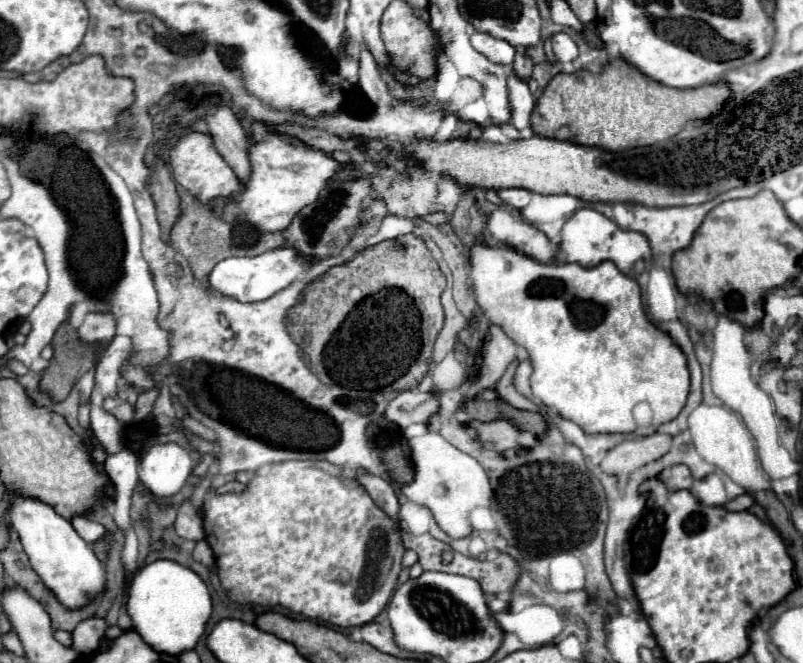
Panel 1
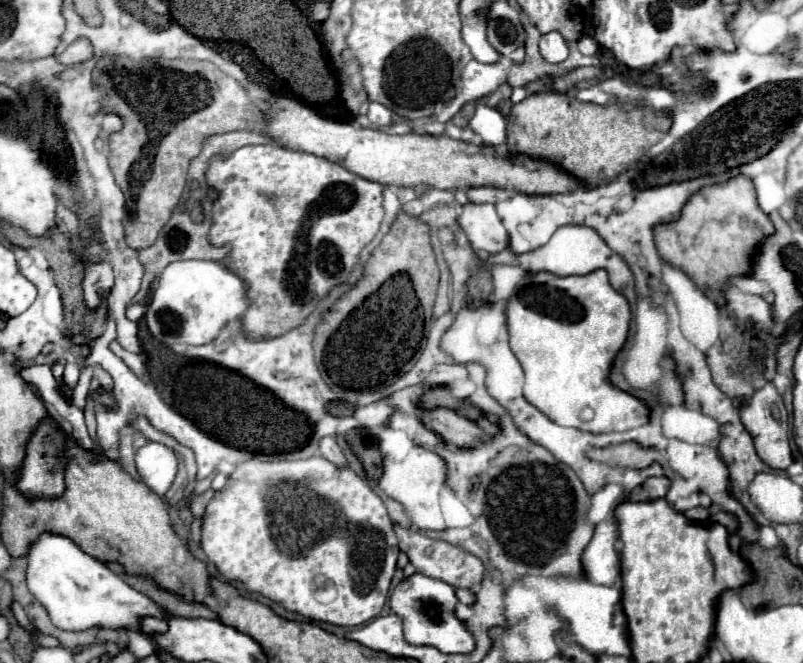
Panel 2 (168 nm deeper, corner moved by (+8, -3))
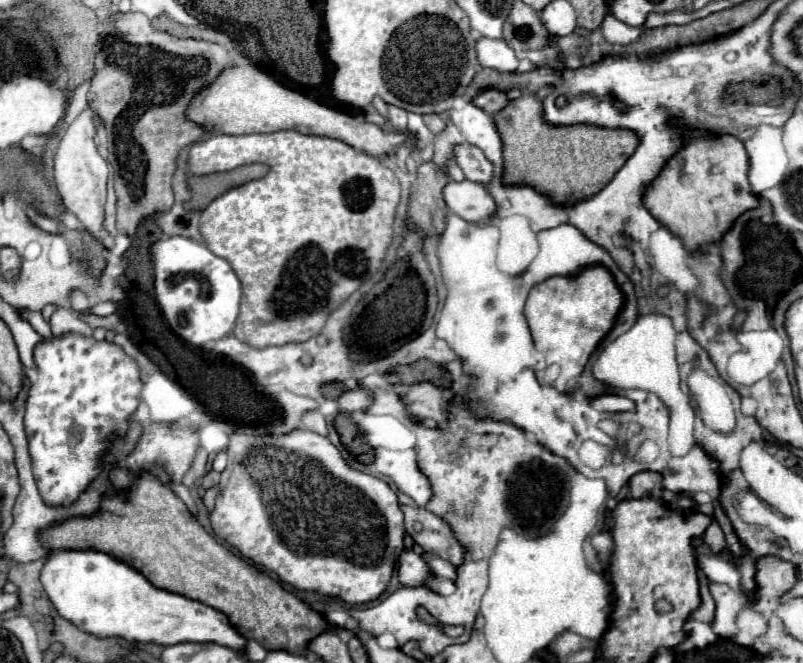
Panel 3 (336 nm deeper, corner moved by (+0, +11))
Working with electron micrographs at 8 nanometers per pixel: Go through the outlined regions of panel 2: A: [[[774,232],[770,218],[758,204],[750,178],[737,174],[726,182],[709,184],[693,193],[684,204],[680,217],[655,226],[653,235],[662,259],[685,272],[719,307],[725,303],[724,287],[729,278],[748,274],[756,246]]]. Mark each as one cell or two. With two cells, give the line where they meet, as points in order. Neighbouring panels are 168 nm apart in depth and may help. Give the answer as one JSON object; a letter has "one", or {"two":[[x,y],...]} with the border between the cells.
{"A":"one"}

